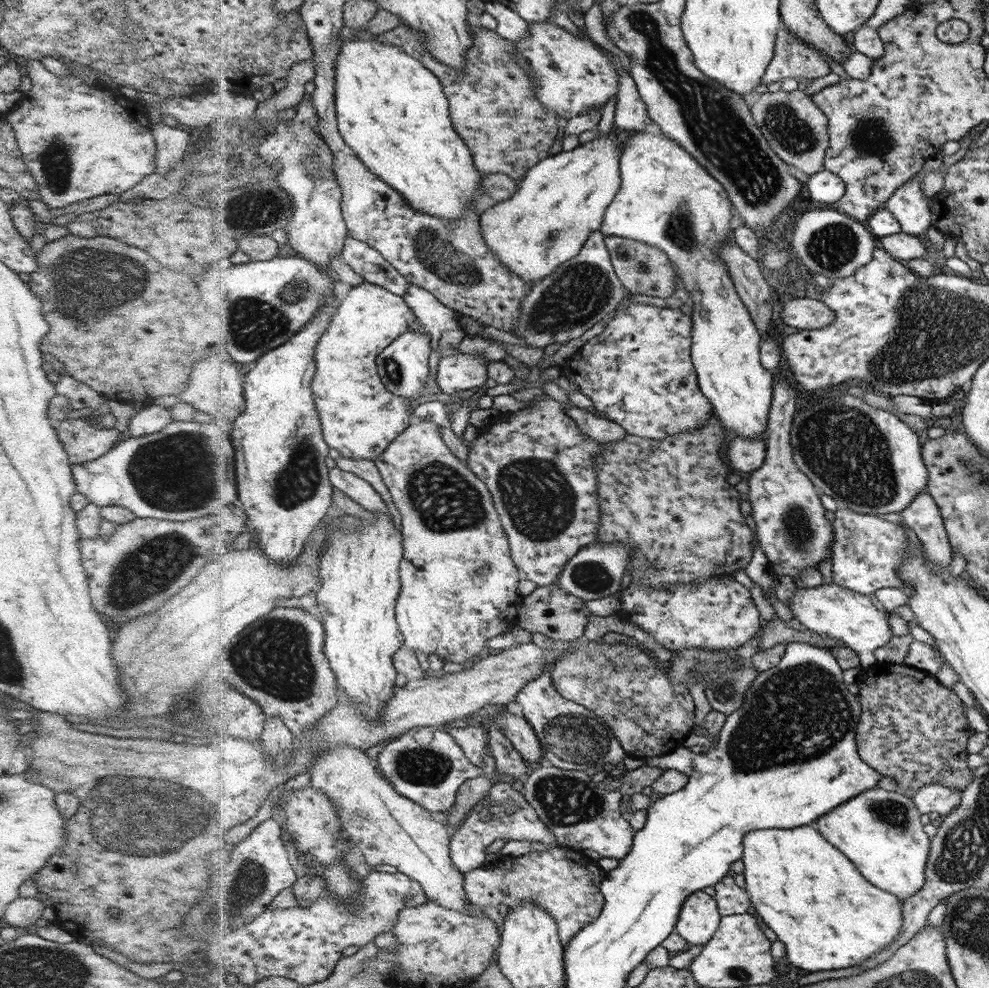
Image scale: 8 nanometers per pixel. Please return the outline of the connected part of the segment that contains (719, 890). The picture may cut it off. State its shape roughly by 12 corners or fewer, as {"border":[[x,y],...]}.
{"border":[[724,877],[715,898],[721,916],[753,911],[746,889]]}

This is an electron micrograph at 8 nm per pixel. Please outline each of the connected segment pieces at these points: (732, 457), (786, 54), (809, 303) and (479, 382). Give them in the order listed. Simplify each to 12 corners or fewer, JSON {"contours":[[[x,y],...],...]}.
{"contours":[[[736,437],[726,449],[735,472],[752,472],[766,458],[763,438]],[[787,27],[775,42],[765,85],[830,74],[818,51]],[[796,297],[781,317],[793,328],[820,330],[837,314],[822,300]],[[465,353],[441,357],[442,393],[479,388],[489,361]]]}

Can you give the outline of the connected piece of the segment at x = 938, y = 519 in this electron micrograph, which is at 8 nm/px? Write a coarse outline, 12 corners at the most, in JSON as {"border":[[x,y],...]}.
{"border":[[926,488],[900,512],[931,561],[947,566],[952,548]]}

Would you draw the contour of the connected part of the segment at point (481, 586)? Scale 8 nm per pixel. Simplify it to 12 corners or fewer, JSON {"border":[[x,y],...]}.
{"border":[[416,420],[377,461],[403,515],[406,646],[463,665],[516,623],[487,483]]}

